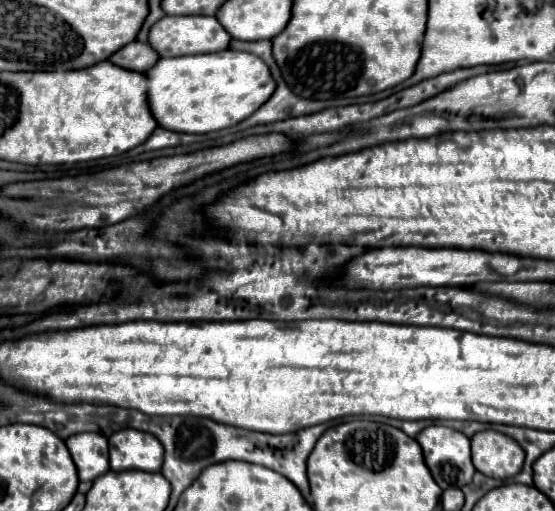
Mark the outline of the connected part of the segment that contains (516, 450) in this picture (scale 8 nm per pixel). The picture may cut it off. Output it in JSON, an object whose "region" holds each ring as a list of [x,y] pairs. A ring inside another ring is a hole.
{"region":[[[488,429],[472,437],[472,463],[486,477],[510,479],[520,473],[524,451],[512,437]]]}

